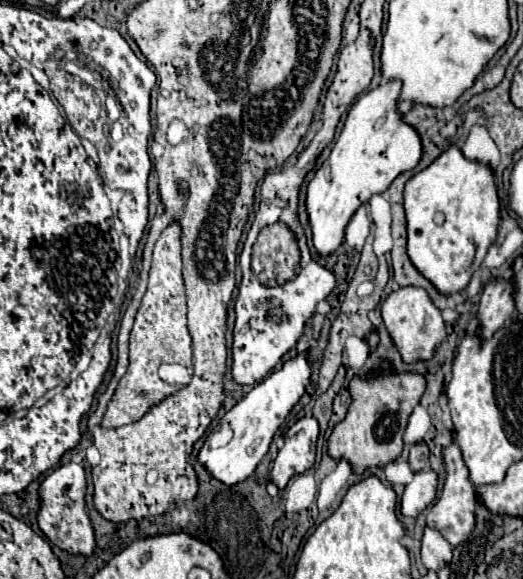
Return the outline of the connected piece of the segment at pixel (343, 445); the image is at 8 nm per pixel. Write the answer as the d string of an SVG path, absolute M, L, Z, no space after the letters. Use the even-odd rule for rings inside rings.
M383 360L377 372L369 372L367 376L355 374L349 382L351 404L347 416L333 426L329 436L329 454L335 460L349 460L357 474L363 474L371 466L385 466L395 460L403 450L403 432L415 404L419 404L425 392L425 384L423 374L395 372L393 364Z

